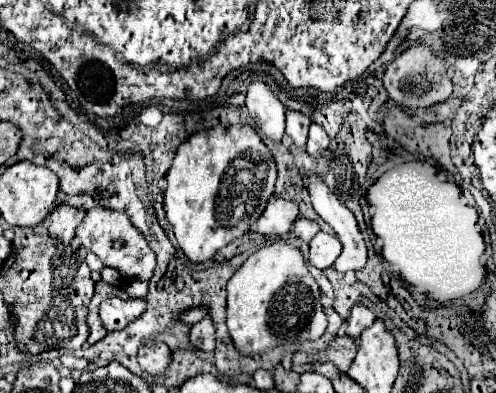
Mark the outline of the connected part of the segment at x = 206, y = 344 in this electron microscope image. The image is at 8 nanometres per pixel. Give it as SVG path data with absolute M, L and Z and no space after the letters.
M205 316L201 322L191 326L191 344L197 350L203 350L205 354L211 354L215 350L215 328L209 316Z

